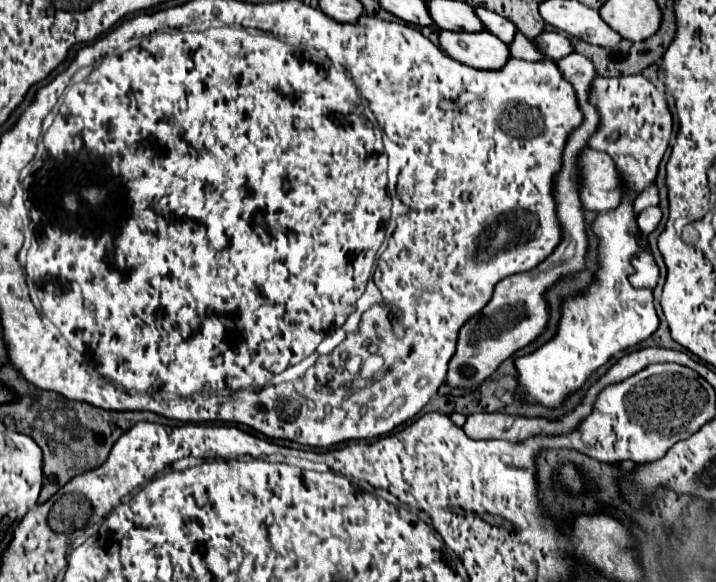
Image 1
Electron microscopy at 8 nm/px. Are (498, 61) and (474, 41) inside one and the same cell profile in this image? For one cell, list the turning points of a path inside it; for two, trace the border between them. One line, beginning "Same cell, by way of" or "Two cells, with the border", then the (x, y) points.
Same cell, by way of (486, 49)

